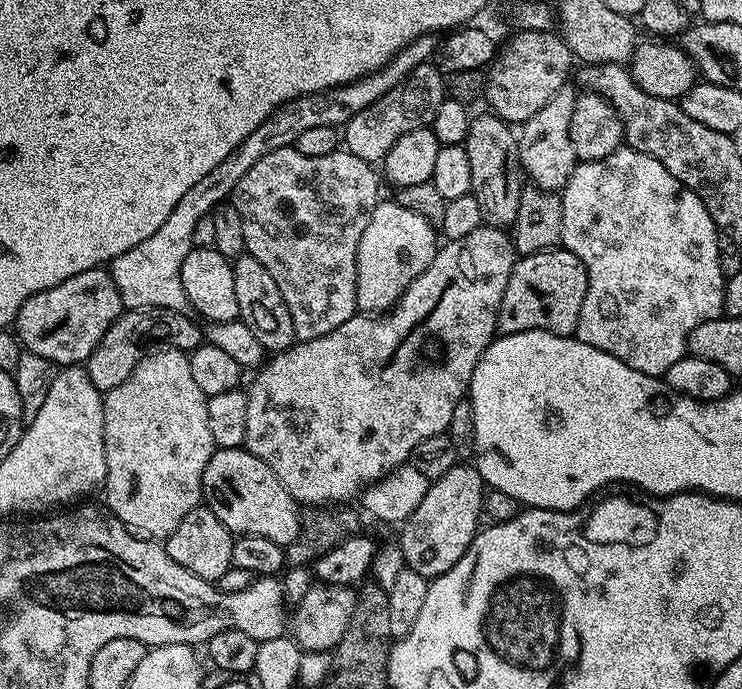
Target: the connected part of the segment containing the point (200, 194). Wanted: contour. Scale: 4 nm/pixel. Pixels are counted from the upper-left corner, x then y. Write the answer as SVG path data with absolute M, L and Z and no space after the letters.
M435 35L419 36L414 38L402 49L386 66L371 72L369 76L364 76L360 80L355 80L349 84L343 84L337 88L327 88L325 92L315 92L309 96L300 96L297 100L292 100L285 104L280 111L275 112L246 142L238 145L224 161L221 162L198 186L194 186L178 202L166 220L150 236L146 242L138 242L134 250L128 250L126 254L120 254L110 262L110 271L114 282L118 286L120 296L124 300L125 309L128 310L161 310L168 308L169 313L184 312L188 308L186 290L182 290L182 262L186 262L186 254L190 254L192 247L192 235L198 227L198 222L202 222L204 216L211 216L212 212L225 203L231 197L233 190L242 182L242 177L258 158L266 158L274 150L293 147L298 138L298 134L310 130L313 126L330 126L339 129L347 124L354 114L362 114L366 106L378 102L382 94L390 94L398 82L402 82L418 66L429 63L436 55L436 45L438 43Z

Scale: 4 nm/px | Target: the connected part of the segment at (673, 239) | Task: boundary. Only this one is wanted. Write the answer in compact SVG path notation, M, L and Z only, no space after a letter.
M627 146L620 147L614 154L601 160L585 160L577 163L568 184L562 189L560 201L562 202L560 244L580 259L582 266L586 266L588 275L586 298L582 302L582 310L578 314L574 333L576 339L586 342L598 350L606 350L606 354L614 354L614 358L626 362L626 366L630 366L634 370L642 370L642 374L657 378L663 377L670 366L674 366L674 362L681 360L688 352L689 334L698 326L702 326L702 322L719 320L725 315L724 285L726 277L718 250L718 234L714 226L714 218L710 218L706 206L702 206L698 194L694 194L680 184L678 178L674 178L674 174L670 174L670 170L666 170L666 166L662 166L662 162L658 162L658 158Z

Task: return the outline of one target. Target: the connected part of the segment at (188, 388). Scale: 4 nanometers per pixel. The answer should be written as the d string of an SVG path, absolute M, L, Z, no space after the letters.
M165 346L161 352L145 355L140 365L122 382L122 386L114 386L114 390L103 393L104 398L104 449L106 450L106 478L102 485L104 492L103 503L107 511L132 529L133 532L145 538L167 538L171 532L178 530L178 522L190 514L190 510L201 507L204 487L202 486L202 474L206 470L206 464L216 452L214 434L210 434L210 418L208 417L208 397L194 382L194 374L190 374L189 353L182 352L178 348Z

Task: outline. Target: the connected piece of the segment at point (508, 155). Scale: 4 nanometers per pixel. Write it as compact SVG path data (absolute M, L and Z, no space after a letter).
M493 113L477 115L473 117L467 132L464 149L470 157L471 195L476 196L484 207L483 223L494 228L507 229L518 214L522 187L522 172L513 129Z

